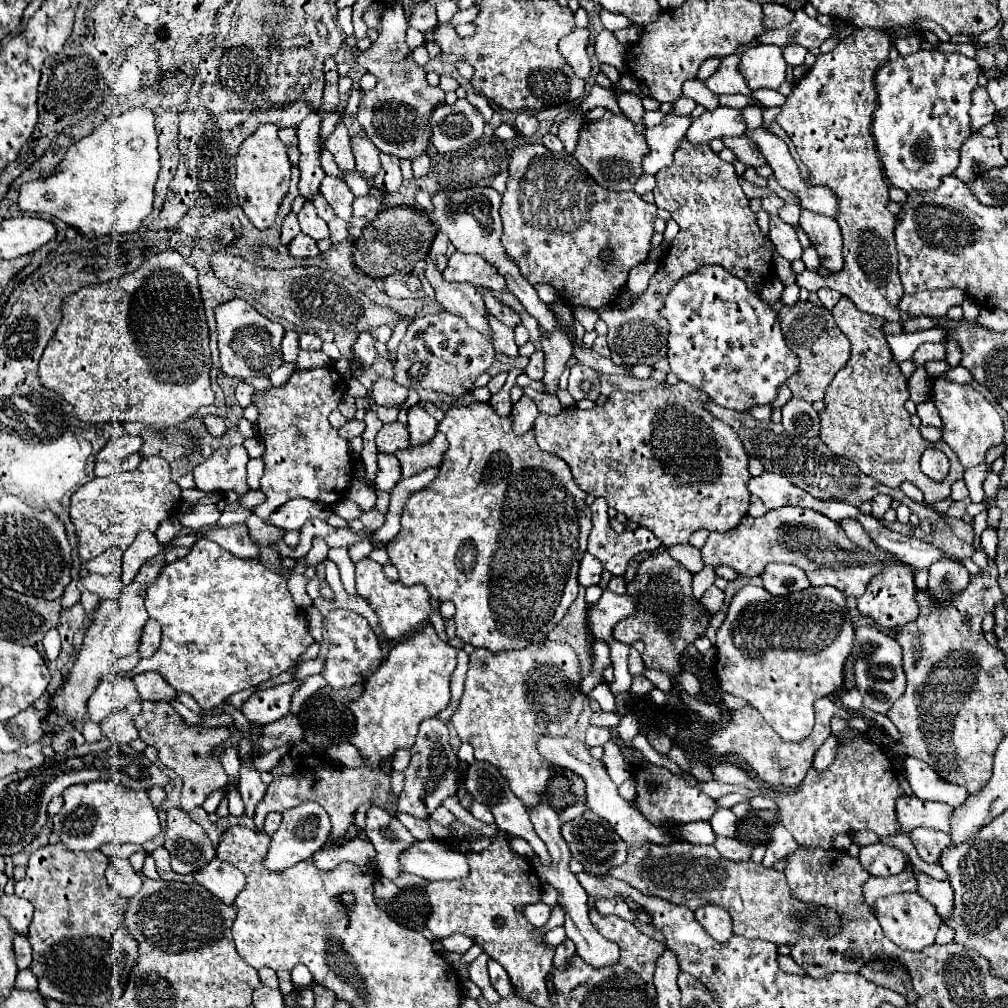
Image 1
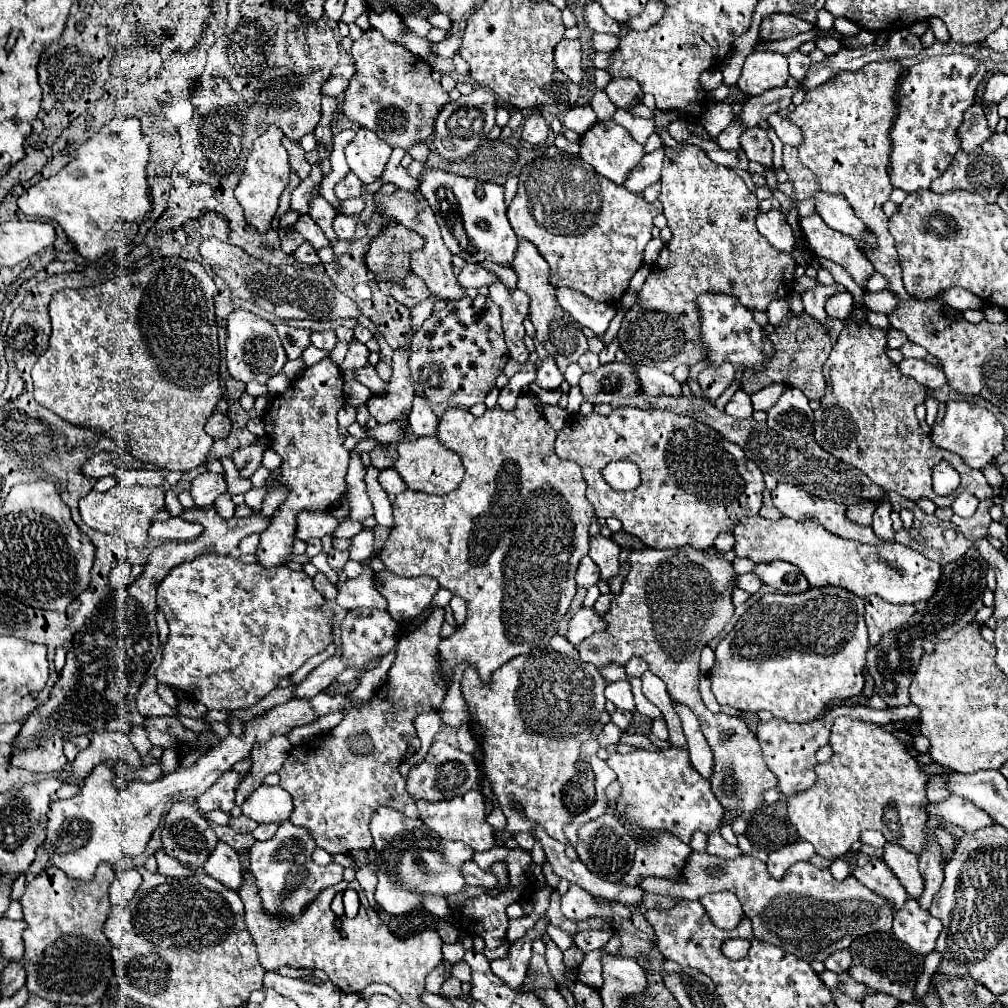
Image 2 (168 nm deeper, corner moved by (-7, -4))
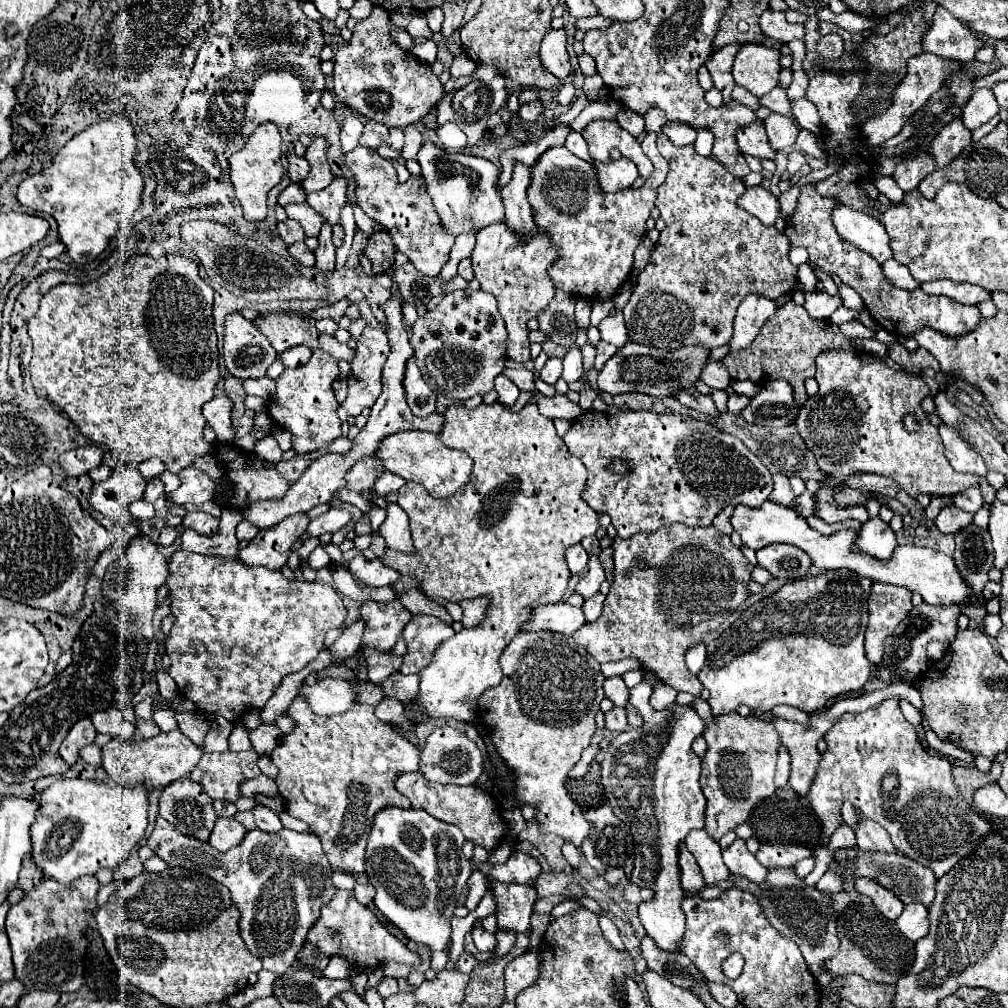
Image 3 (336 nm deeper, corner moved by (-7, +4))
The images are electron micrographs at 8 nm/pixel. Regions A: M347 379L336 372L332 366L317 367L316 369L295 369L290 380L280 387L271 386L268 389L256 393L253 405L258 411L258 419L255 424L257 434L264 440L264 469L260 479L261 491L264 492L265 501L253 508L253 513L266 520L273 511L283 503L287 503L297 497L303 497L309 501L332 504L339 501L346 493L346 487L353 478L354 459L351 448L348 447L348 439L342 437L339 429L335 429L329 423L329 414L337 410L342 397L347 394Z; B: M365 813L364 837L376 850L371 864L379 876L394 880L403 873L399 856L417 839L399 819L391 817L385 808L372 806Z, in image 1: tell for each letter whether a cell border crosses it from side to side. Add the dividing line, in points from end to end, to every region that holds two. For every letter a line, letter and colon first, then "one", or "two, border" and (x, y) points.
A: one
B: one

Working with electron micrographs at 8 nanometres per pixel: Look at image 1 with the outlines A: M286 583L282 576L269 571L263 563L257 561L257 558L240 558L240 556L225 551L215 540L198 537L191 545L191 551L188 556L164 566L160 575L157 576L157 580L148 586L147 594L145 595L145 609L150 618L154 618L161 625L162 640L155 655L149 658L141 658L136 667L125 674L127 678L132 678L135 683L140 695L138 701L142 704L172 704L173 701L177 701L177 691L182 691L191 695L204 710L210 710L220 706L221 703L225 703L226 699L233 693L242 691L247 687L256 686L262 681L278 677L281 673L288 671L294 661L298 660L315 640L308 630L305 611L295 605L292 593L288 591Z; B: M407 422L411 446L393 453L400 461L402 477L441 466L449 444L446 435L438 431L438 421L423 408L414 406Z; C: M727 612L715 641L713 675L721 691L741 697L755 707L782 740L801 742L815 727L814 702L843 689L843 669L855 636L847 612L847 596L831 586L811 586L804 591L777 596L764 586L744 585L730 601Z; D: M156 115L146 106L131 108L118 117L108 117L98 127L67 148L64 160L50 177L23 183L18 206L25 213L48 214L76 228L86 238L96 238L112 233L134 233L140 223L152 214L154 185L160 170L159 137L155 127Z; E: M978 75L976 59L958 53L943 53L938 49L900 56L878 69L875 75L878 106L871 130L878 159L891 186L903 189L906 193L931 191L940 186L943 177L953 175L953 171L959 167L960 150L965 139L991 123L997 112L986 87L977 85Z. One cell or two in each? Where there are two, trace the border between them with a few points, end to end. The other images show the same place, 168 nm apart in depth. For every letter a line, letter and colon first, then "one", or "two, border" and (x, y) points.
A: two, border (133, 678), (141, 671), (154, 670), (176, 691)
B: two, border (438, 431), (427, 442), (417, 446), (410, 446)
C: one
D: one
E: two, border (977, 85), (970, 95), (969, 117), (970, 127), (973, 131)

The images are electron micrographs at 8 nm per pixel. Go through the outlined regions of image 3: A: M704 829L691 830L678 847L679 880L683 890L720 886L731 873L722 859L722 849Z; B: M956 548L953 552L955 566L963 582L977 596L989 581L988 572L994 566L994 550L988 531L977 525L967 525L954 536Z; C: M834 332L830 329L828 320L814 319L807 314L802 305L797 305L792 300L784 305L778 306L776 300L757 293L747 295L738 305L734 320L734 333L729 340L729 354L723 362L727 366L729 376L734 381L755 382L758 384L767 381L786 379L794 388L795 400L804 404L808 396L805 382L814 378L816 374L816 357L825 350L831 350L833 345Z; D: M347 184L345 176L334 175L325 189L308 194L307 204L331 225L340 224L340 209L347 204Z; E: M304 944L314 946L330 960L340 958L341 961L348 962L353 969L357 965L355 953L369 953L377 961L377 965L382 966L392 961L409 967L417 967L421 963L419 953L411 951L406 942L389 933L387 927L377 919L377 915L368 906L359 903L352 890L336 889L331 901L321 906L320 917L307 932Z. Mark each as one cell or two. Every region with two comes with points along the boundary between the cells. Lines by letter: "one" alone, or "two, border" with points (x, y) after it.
A: two, border (684, 841), (696, 863), (706, 885)
B: one
C: two, border (778, 306), (777, 310), (760, 327), (749, 346), (729, 354)
D: one
E: one

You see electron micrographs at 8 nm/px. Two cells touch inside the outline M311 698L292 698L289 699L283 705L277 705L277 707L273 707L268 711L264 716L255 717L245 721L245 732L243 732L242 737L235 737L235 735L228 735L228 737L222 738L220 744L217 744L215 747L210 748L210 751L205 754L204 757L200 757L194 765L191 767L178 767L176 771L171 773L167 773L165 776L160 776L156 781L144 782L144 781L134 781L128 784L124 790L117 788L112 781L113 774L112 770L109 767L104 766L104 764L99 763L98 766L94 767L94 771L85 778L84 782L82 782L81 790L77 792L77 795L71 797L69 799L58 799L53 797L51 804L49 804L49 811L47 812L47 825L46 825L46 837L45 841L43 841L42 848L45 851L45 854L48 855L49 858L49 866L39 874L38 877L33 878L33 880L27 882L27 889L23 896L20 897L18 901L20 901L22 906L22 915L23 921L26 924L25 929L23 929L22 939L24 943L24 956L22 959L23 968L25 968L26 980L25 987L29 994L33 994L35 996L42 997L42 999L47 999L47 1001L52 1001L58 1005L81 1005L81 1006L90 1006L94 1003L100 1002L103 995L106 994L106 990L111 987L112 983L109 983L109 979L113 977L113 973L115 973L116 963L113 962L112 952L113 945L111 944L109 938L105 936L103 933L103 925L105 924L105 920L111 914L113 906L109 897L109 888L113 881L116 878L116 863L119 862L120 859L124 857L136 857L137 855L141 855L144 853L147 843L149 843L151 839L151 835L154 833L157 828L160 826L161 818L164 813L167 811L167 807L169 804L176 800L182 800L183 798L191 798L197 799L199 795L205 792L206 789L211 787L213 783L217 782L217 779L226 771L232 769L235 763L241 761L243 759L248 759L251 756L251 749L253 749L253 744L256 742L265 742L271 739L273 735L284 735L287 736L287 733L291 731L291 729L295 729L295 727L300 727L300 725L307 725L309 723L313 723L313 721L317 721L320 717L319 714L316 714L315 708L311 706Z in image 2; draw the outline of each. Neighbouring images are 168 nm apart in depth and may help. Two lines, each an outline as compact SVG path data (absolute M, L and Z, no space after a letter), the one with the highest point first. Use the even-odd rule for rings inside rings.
M292 698L283 705L277 705L264 716L245 721L242 737L228 735L220 744L210 748L204 757L200 757L191 767L178 767L176 771L160 776L156 781L134 781L124 790L117 788L112 781L109 767L99 763L94 771L82 782L81 790L69 799L53 797L47 812L46 837L42 848L48 855L49 865L61 869L70 879L90 881L97 866L116 863L124 857L136 857L144 853L151 835L160 826L161 818L169 804L183 798L197 799L211 787L235 763L251 756L256 742L265 742L273 735L284 735L295 727L317 721L320 717L311 706L311 698Z
M101 863L93 879L78 881L49 865L38 877L27 882L27 889L18 901L26 924L22 934L22 964L29 994L58 1005L90 1006L100 1002L111 987L109 979L117 965L113 962L113 945L103 933L103 925L114 906L109 888L116 872L114 865Z

